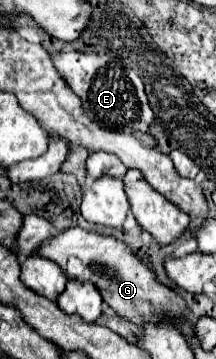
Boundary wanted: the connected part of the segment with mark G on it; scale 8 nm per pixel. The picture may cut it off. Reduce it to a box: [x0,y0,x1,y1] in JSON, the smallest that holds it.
[34,227,184,325]

